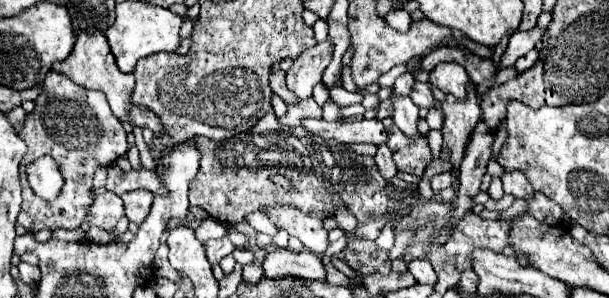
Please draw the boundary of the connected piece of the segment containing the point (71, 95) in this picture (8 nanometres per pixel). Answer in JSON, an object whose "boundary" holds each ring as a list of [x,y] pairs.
{"boundary":[[[51,70],[49,76],[43,82],[43,90],[41,96],[37,96],[35,100],[35,110],[31,114],[27,114],[25,118],[25,126],[19,134],[23,140],[27,140],[27,148],[29,150],[65,150],[65,164],[67,164],[67,186],[61,188],[61,194],[55,200],[43,200],[39,198],[35,192],[31,192],[27,178],[21,176],[21,186],[23,186],[23,206],[19,212],[19,224],[27,228],[27,232],[37,232],[43,228],[55,230],[55,228],[79,228],[81,222],[85,220],[85,212],[89,208],[89,204],[93,202],[89,198],[89,188],[93,186],[93,174],[99,166],[109,166],[111,162],[115,162],[119,156],[123,156],[127,152],[127,138],[125,138],[125,130],[121,126],[121,122],[113,116],[105,94],[99,90],[87,90],[81,88],[79,84],[71,82],[67,76],[63,76],[61,72]]]}

